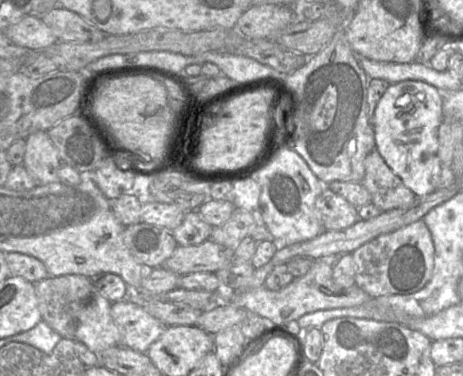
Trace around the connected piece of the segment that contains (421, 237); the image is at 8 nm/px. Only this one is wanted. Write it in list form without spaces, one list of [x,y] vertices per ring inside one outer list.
[[[419,219],[383,234],[352,252],[356,285],[373,298],[415,293],[429,282],[434,269],[434,255],[431,233],[423,219]]]

